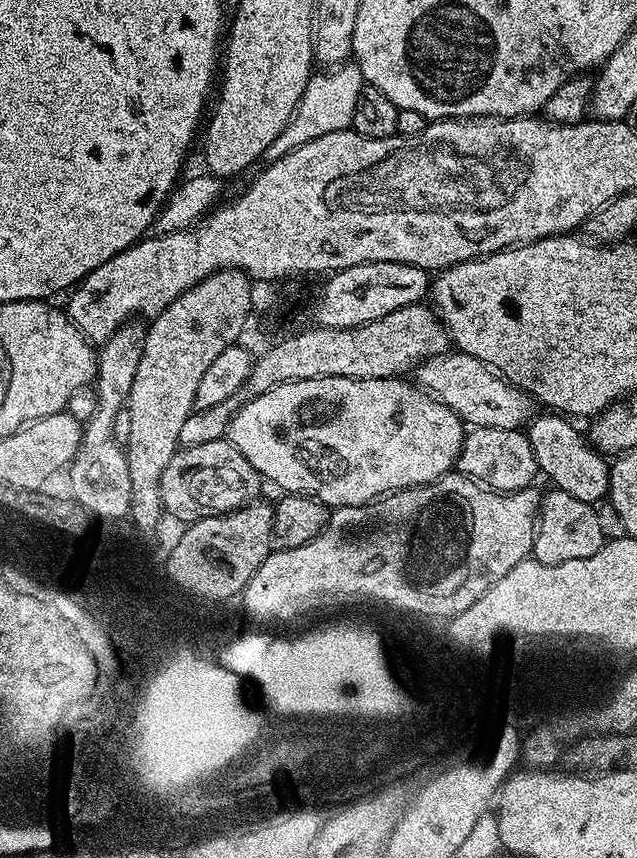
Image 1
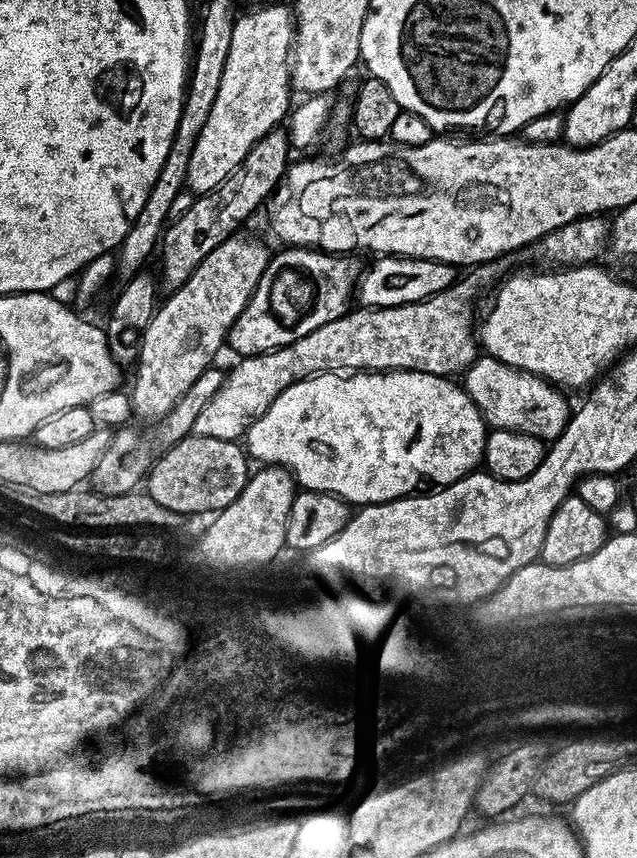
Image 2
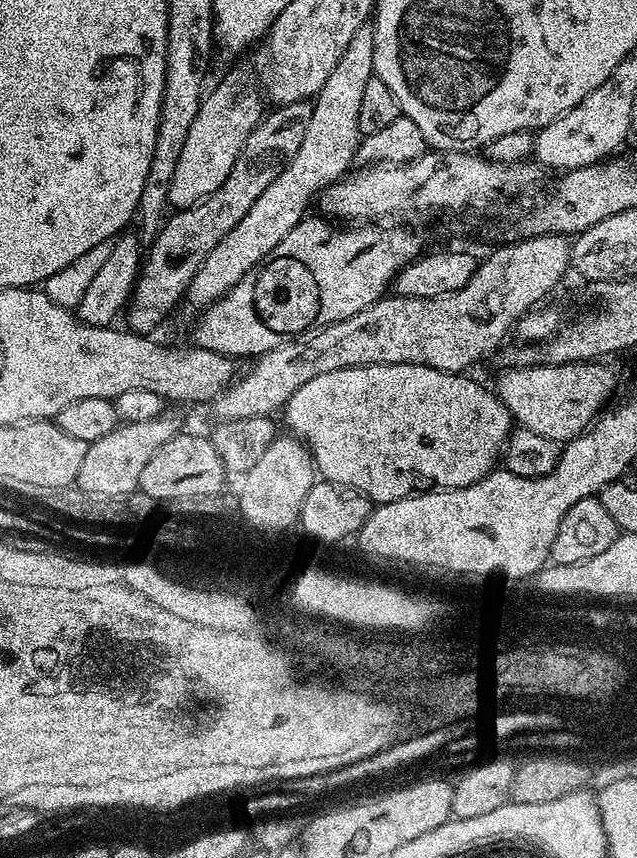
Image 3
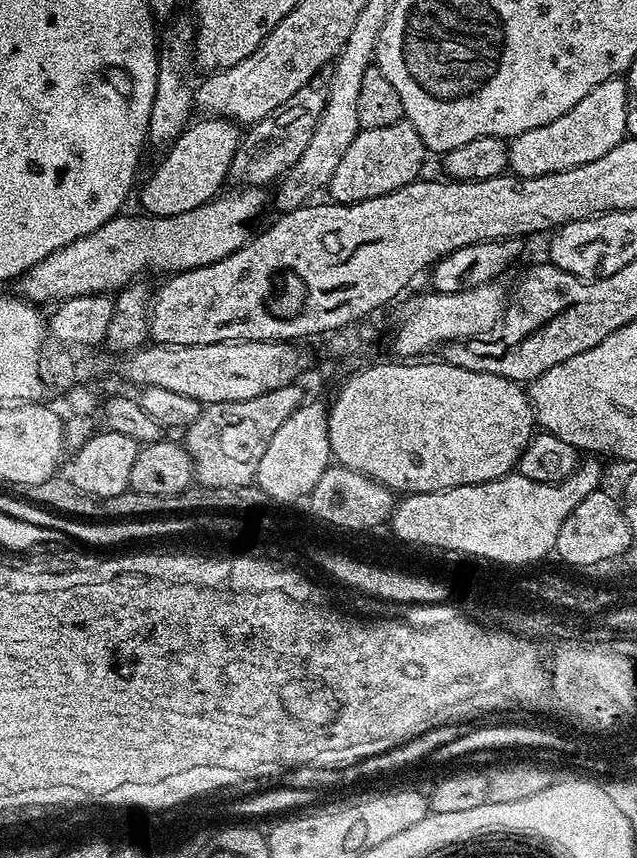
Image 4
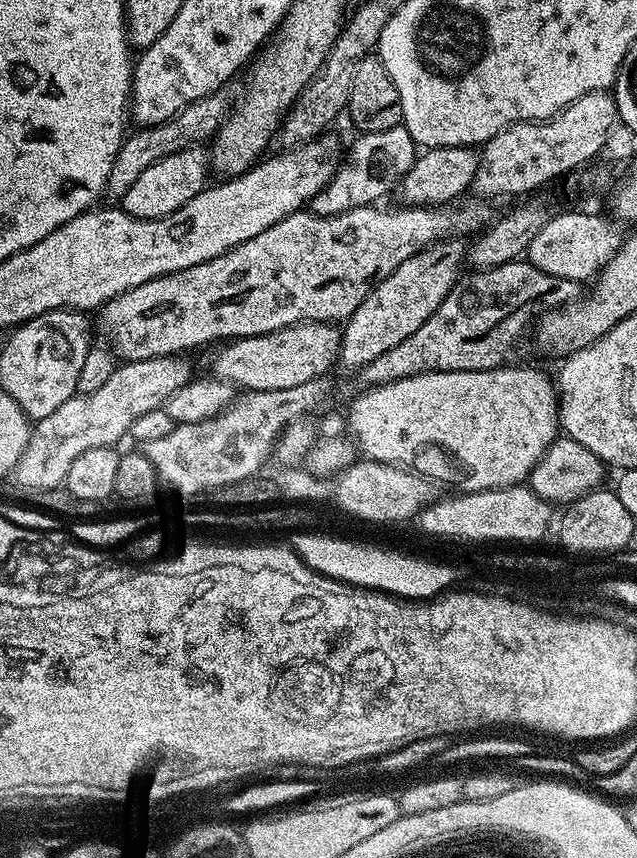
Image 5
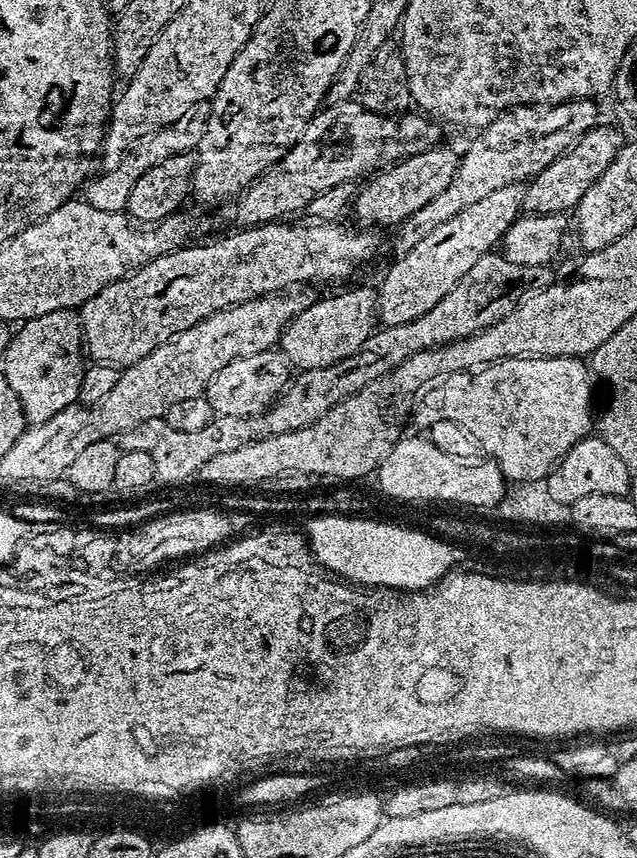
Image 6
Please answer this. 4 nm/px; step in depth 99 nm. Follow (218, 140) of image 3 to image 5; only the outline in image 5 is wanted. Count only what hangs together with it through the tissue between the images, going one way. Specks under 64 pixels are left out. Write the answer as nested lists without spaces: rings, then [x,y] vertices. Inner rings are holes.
[[[200,146],[184,148],[181,152],[170,154],[150,170],[144,171],[135,181],[130,190],[122,198],[122,207],[131,216],[139,216],[141,220],[157,220],[163,216],[169,216],[174,210],[178,210],[190,198],[194,198],[209,183],[208,168],[210,169],[210,156]]]

